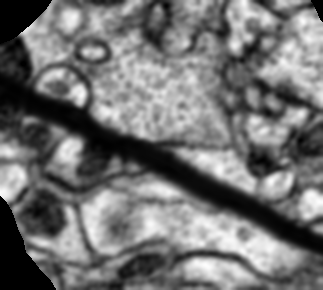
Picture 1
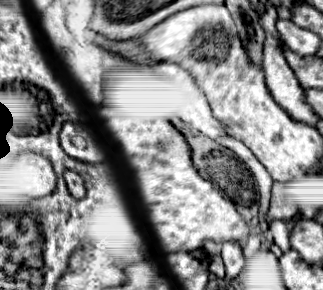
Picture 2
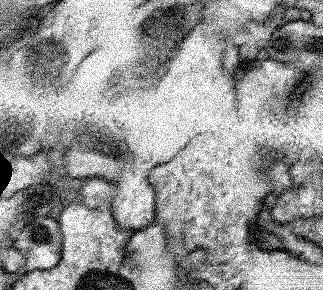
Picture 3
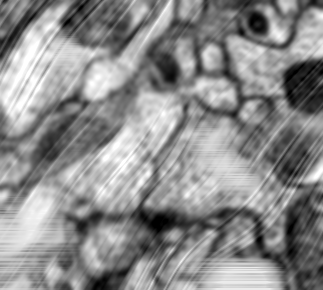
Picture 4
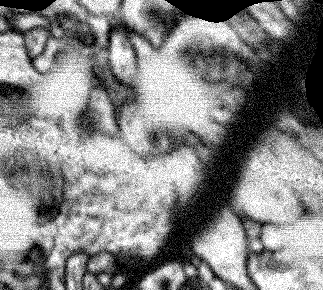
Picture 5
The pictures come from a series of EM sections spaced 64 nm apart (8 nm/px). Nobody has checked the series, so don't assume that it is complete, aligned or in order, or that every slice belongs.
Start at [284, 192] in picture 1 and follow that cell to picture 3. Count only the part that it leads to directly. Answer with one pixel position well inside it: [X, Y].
[256, 32]

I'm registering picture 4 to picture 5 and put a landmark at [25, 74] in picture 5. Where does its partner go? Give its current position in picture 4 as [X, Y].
[294, 51]

